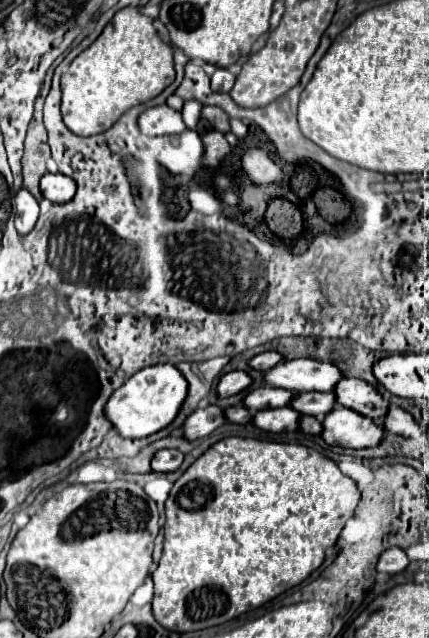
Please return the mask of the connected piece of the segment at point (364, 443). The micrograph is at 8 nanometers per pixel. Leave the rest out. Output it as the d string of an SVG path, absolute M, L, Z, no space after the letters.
M334 407L322 419L320 435L328 445L364 449L376 447L384 437L384 429L372 419L364 419L364 415L356 415L344 407Z

